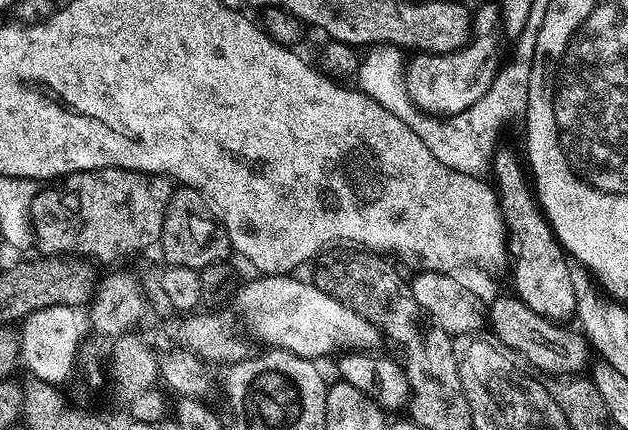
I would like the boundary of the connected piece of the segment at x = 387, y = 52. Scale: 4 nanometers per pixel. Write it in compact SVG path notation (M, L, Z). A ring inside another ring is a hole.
M375 44L363 54L358 74L358 88L370 99L382 103L386 111L398 115L414 132L430 147L434 159L438 163L446 163L454 171L468 173L478 177L489 172L493 158L498 152L496 144L500 141L500 132L511 121L516 121L528 112L528 92L530 91L530 75L532 74L532 58L525 55L517 61L503 66L492 81L492 85L466 111L451 115L437 115L420 109L412 99L408 90L406 76L405 50L397 45Z

